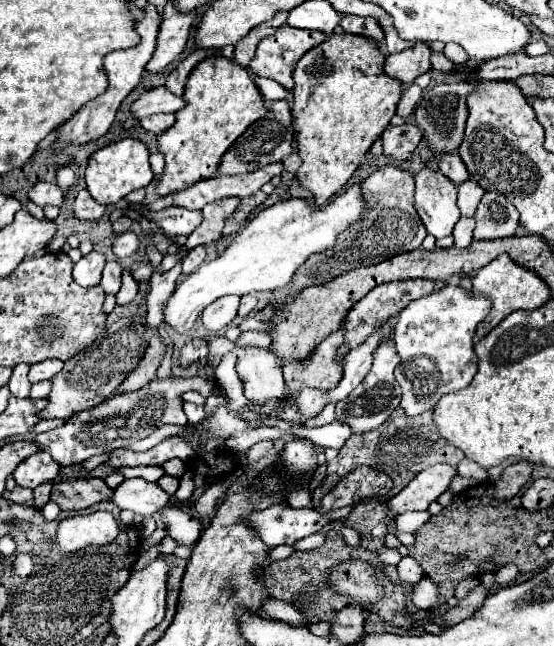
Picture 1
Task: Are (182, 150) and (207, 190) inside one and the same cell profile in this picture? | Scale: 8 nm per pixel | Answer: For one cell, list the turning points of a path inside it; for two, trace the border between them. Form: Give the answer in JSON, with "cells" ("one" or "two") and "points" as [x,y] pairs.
{"cells":"two","points":[[161,198],[184,191],[191,188],[195,183],[212,179],[218,174]]}

